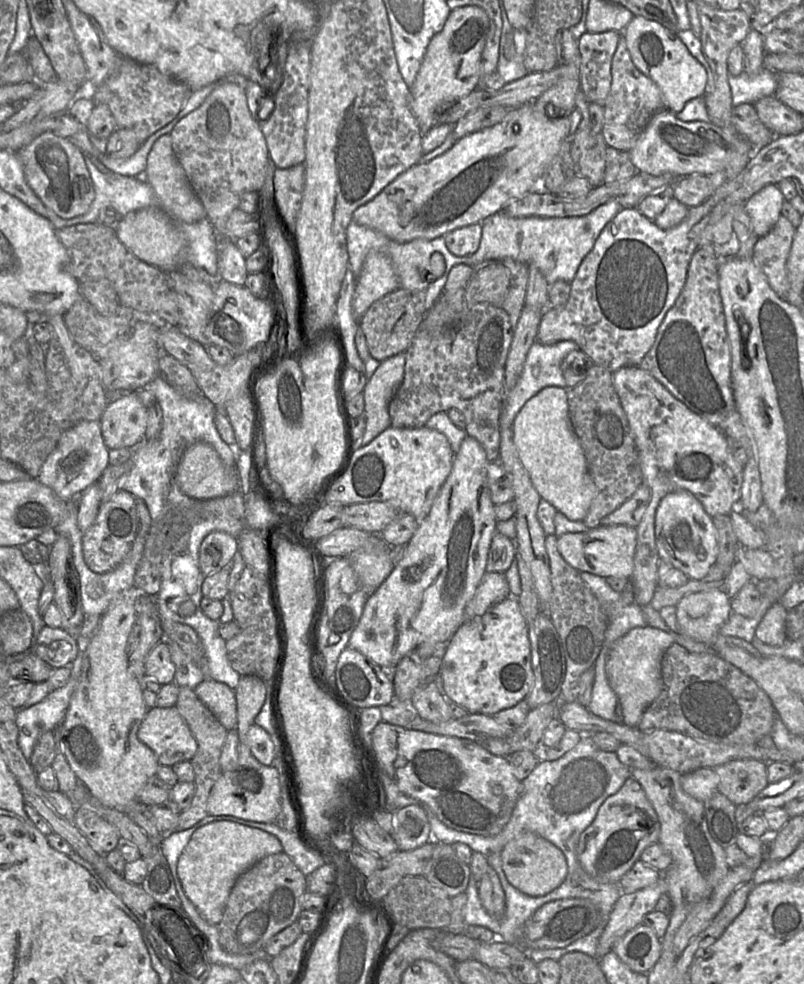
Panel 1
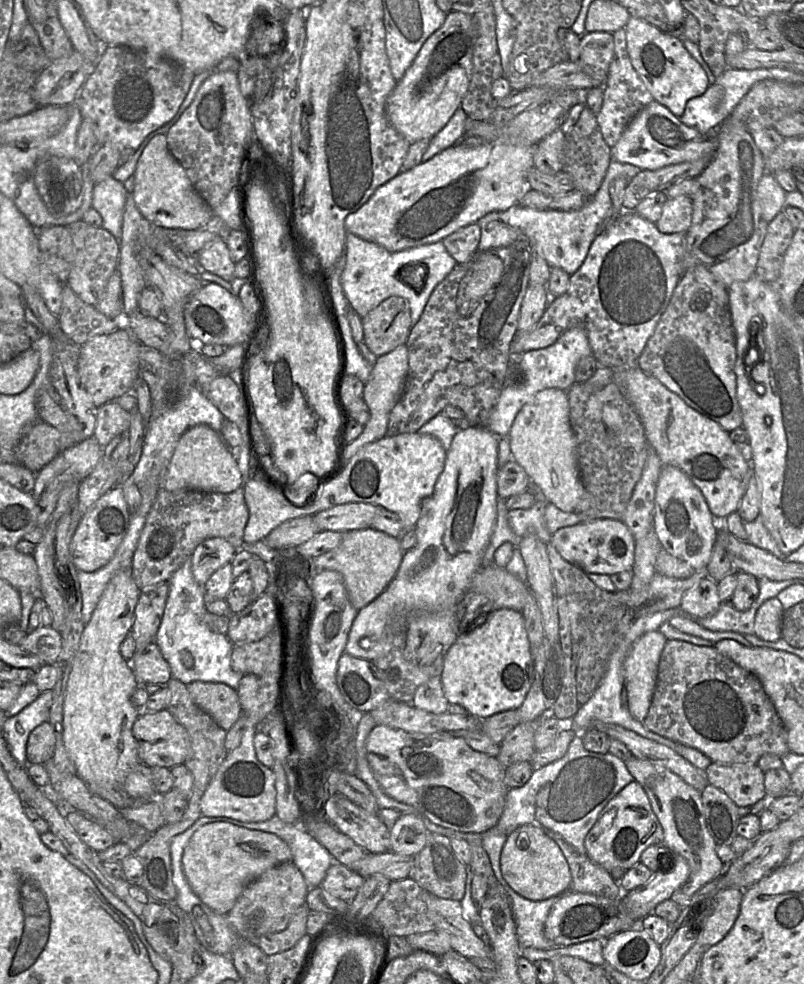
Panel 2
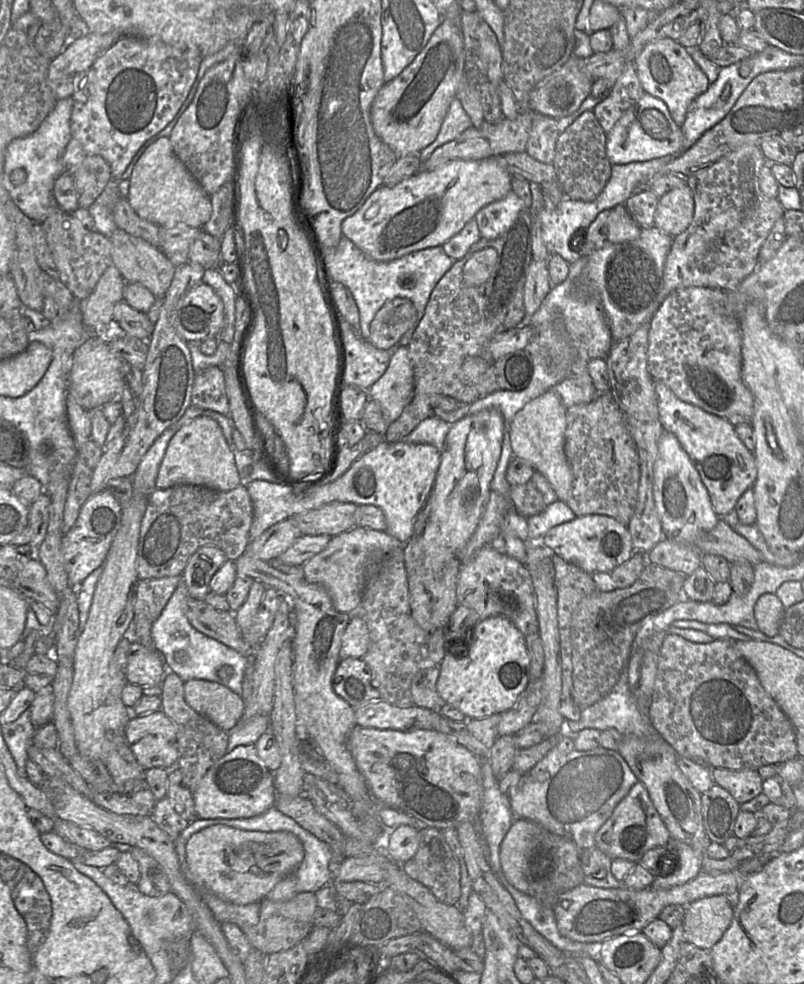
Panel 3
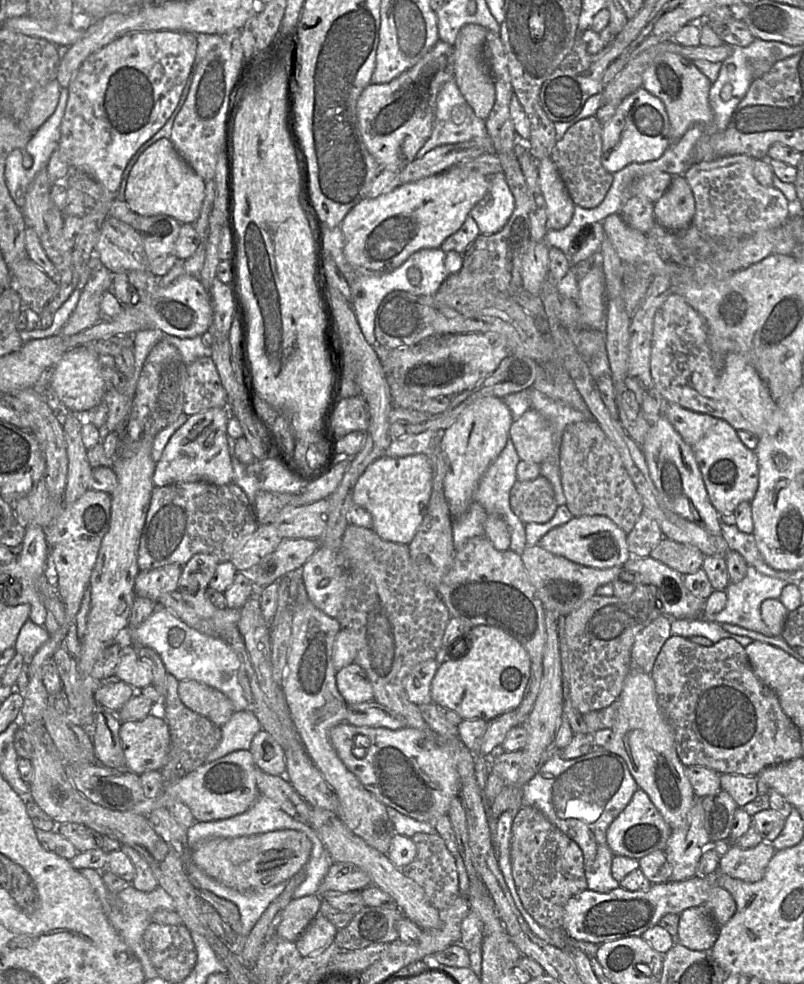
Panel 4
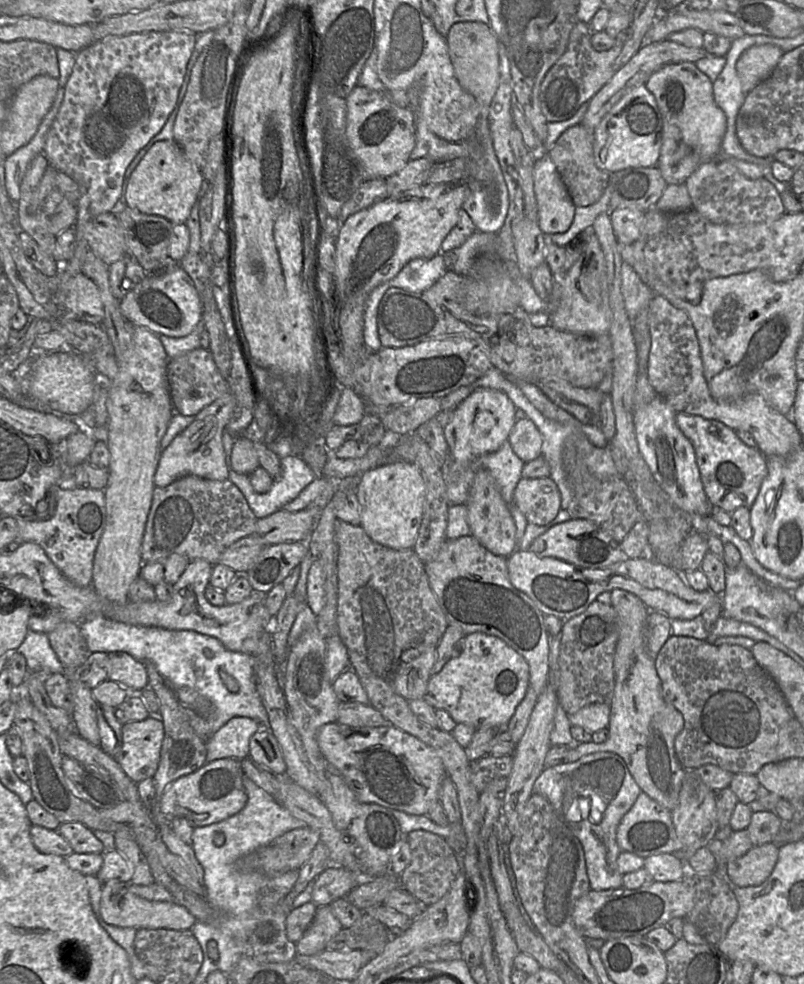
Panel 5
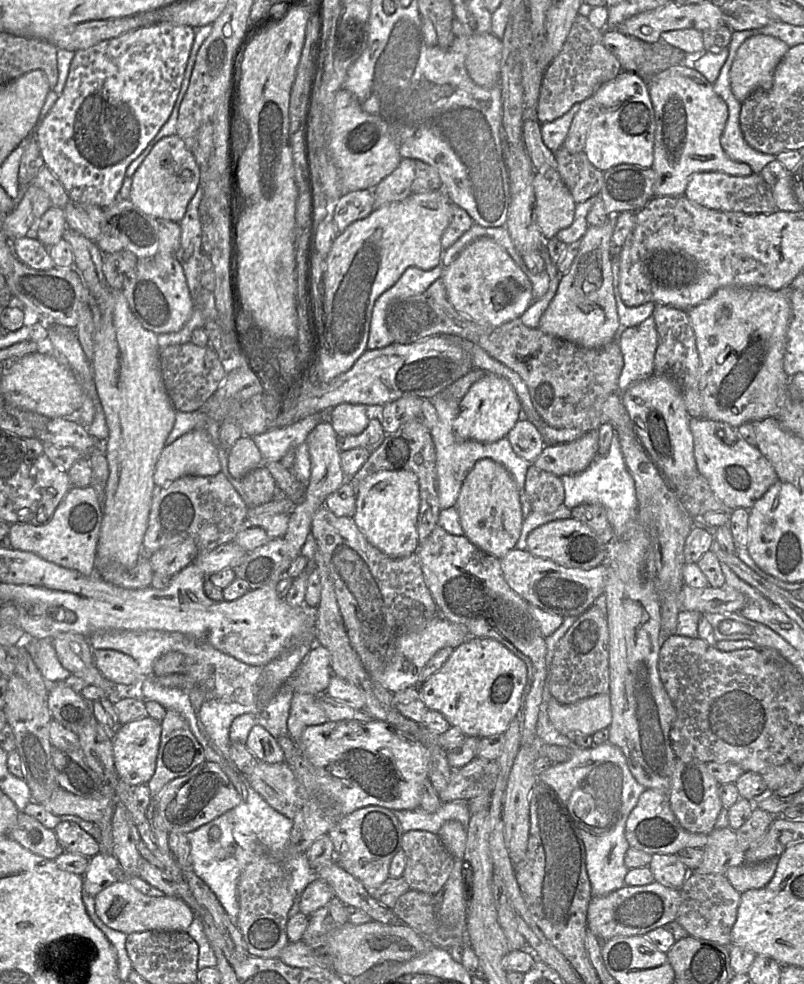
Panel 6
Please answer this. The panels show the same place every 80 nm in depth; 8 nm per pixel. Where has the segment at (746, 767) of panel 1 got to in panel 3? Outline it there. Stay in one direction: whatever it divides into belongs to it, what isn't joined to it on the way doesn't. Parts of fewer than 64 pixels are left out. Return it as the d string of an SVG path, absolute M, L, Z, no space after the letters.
M712 768L711 774L714 783L727 790L739 804L763 792L763 780L755 769Z

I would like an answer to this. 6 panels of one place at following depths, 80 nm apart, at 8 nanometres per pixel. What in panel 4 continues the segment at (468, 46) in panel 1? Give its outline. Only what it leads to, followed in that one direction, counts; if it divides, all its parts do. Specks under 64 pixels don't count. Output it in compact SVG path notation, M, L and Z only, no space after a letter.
M438 40L413 67L387 83L370 83L362 91L356 106L358 128L368 151L383 169L401 169L416 159L417 152L432 133L437 96L444 83L453 77L453 64L453 45Z

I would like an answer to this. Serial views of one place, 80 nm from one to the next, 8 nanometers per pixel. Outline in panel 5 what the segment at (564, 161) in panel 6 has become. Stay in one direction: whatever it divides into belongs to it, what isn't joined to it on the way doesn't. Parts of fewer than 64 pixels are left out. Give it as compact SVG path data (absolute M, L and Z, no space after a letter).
M577 124L567 129L548 151L576 207L596 203L609 184L609 173L600 170L594 159L594 131Z

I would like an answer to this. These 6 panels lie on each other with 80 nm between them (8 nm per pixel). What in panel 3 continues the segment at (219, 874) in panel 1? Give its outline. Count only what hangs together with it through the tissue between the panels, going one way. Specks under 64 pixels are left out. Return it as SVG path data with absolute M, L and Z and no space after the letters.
M218 824L192 834L185 844L191 884L238 905L261 901L282 878L297 869L303 857L302 842L287 831L246 831Z

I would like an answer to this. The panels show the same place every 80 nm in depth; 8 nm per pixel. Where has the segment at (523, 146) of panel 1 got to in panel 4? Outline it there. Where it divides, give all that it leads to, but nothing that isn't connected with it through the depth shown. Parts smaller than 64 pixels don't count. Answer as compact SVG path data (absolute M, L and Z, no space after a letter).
M454 166L442 173L402 184L376 198L363 199L350 210L340 224L345 238L346 260L363 274L381 275L398 268L410 255L419 250L439 248L449 236L459 230L473 207L487 195L489 177L473 170Z

